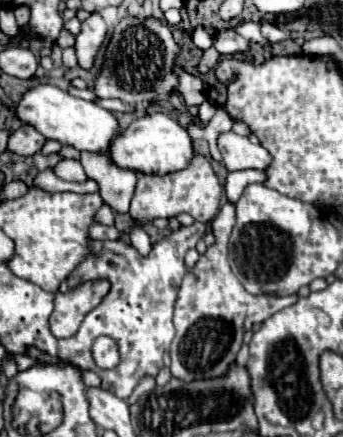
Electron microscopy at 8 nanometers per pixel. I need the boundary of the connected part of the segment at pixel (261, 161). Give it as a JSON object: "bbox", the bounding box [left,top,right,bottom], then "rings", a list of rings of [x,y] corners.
{"bbox":[217,132,271,170],"rings":[[[223,132],[217,140],[219,150],[225,154],[225,168],[227,170],[243,170],[243,168],[257,168],[265,170],[271,162],[269,152],[261,144],[251,144],[247,136],[237,136],[235,132]]]}

